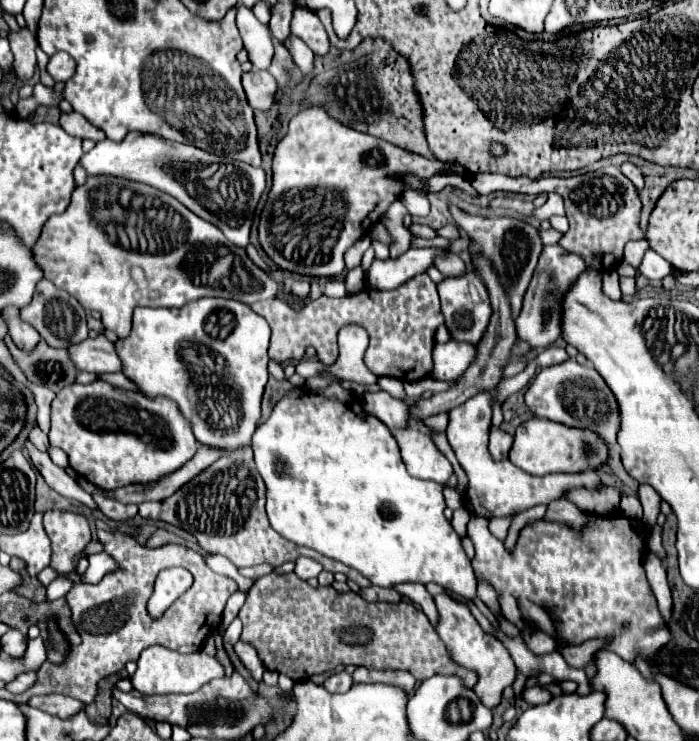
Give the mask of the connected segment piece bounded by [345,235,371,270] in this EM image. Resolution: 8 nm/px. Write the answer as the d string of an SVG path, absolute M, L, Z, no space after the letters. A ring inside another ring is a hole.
M368 235L358 239L345 253L345 266L350 270L360 265L364 252L371 246L371 239Z

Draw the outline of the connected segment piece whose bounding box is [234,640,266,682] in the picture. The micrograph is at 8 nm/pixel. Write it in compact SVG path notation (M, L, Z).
M239 640L234 645L234 650L244 666L252 674L253 678L258 682L261 681L266 668L262 664L258 653L254 649L254 647L250 646L250 644L248 643L242 642L242 640Z

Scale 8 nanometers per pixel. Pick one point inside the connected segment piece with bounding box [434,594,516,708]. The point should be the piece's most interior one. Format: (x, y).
(470, 646)

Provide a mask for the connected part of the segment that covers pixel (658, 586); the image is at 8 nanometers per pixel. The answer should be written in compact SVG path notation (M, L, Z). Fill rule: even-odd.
M646 554L644 558L644 570L646 570L646 578L648 584L652 586L652 592L658 600L658 608L662 612L662 616L668 620L670 616L670 604L672 604L672 596L670 596L670 588L666 584L666 570L662 566L662 562L654 556L654 554Z

